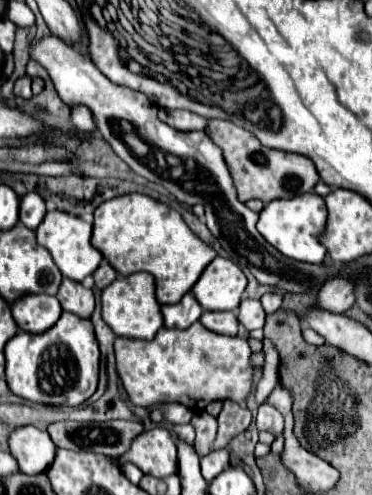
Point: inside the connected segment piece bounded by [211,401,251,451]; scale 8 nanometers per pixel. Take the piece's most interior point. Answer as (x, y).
(233, 419)

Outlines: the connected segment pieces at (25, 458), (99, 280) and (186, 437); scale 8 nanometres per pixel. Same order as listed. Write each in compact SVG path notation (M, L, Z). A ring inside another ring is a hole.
M33 425L15 429L9 437L9 449L25 475L47 471L47 467L51 467L51 459L55 459L55 445L49 433Z
M105 259L101 261L99 269L93 273L93 279L95 279L95 287L97 287L97 289L105 289L111 281L115 281L115 277L117 277L115 269L113 269Z
M173 425L173 433L179 437L179 439L183 439L185 443L195 443L195 431L193 431L193 427L191 425Z

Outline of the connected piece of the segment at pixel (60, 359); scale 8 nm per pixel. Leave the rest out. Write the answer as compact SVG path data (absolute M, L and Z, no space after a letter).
M63 313L61 319L45 333L31 335L19 331L5 345L5 381L17 397L31 403L77 407L97 389L99 345L89 319Z

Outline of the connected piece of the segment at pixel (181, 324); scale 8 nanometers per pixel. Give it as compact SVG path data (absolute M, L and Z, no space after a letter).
M191 293L183 295L183 299L179 303L161 307L161 315L165 319L163 323L169 329L187 329L201 317L201 313L203 313L203 309Z

